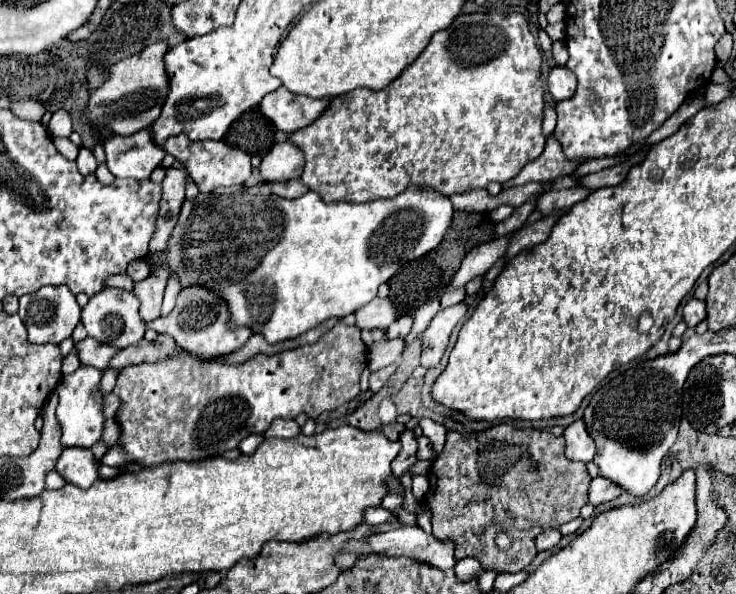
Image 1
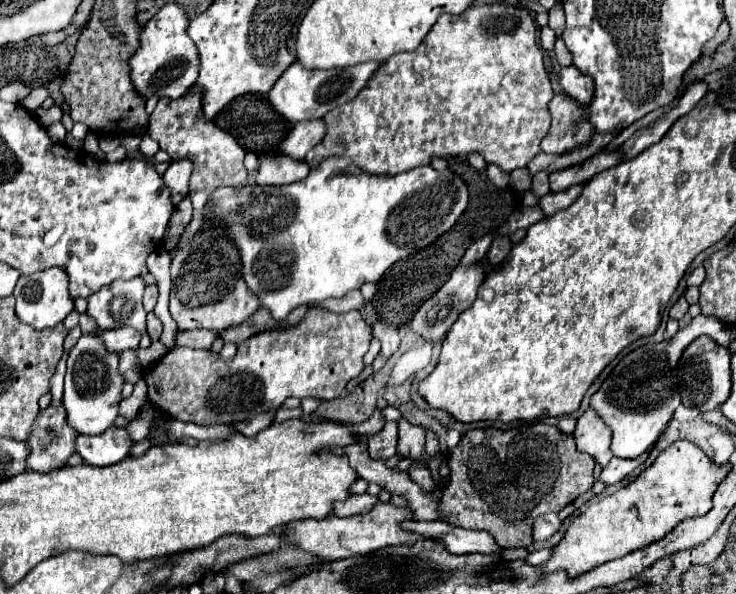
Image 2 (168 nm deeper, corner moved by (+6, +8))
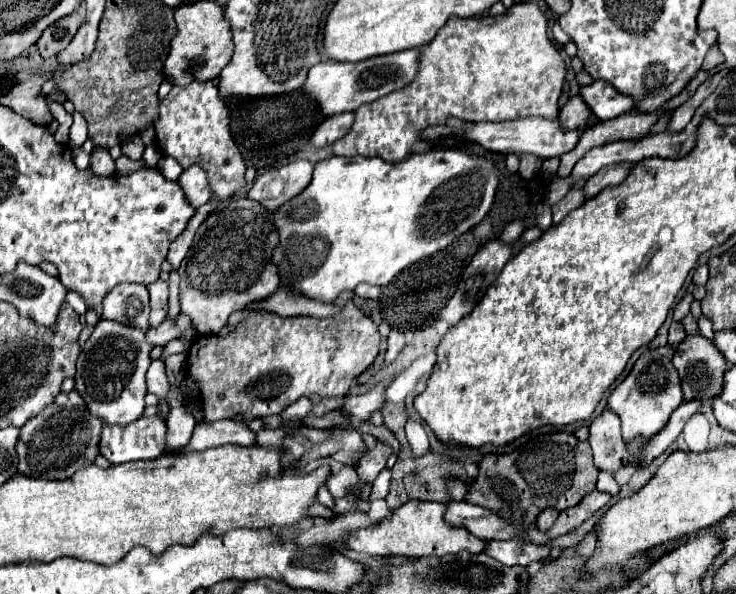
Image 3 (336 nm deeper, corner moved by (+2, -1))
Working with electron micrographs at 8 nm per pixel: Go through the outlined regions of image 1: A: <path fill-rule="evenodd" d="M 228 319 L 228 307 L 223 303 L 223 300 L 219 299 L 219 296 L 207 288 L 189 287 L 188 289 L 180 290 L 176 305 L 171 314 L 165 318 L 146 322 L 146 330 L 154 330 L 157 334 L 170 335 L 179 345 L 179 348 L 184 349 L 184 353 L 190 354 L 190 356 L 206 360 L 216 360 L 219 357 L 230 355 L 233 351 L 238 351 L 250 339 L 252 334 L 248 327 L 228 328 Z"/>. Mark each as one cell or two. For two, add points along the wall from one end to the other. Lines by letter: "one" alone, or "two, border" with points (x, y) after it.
A: one

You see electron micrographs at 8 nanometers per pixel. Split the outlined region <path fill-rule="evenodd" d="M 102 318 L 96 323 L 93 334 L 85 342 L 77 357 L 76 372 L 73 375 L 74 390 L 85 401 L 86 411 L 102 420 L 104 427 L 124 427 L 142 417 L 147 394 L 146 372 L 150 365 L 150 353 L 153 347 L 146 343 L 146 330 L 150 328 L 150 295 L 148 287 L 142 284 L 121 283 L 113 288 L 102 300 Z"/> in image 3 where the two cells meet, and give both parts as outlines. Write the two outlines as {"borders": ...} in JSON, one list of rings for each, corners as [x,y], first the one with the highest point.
{"borders":[[[[121,283],[102,300],[102,319],[112,320],[125,327],[148,330],[150,295],[142,284]]],[[[99,319],[77,357],[74,390],[85,401],[86,411],[102,420],[104,427],[124,427],[142,417],[147,394],[146,372],[153,347],[146,343],[146,331]]]]}

